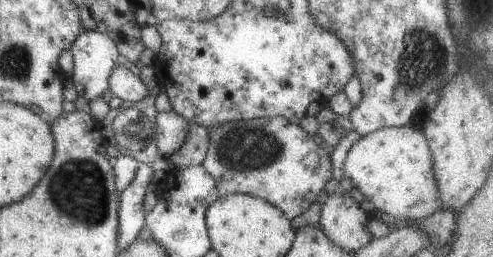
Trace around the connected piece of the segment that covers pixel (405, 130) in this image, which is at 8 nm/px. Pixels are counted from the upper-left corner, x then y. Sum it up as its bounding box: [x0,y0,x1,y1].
[343,124,439,222]

